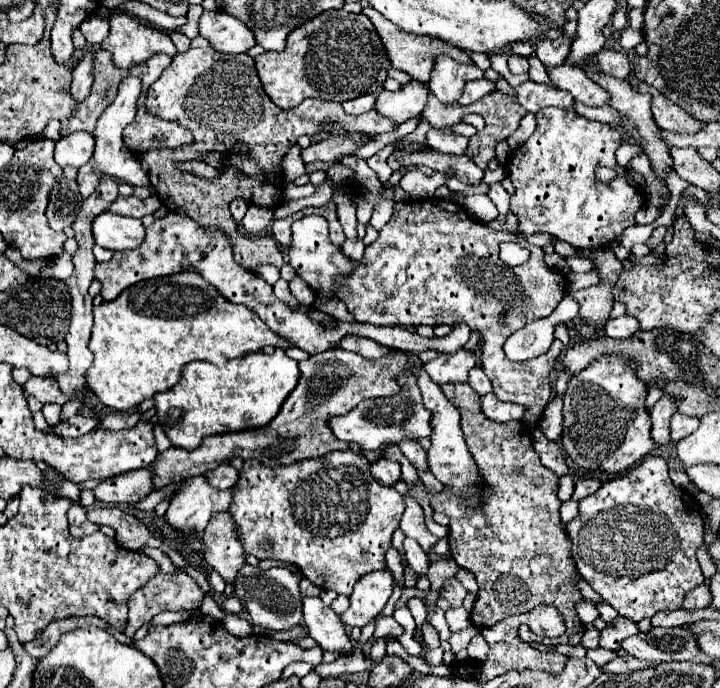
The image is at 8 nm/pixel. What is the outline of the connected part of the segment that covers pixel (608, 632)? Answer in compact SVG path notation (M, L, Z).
M617 616L611 624L607 624L605 630L601 630L601 646L607 650L619 650L619 642L625 640L627 636L633 636L633 632L637 630L637 624Z

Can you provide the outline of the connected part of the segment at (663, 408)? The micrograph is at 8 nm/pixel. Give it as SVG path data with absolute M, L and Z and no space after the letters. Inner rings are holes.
M663 394L661 400L649 410L649 416L653 420L653 430L651 436L659 446L665 446L671 442L669 438L669 420L677 412L677 398Z

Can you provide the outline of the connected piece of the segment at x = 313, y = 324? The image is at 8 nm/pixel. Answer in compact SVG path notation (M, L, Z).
M169 212L167 216L155 220L149 228L145 228L145 240L139 248L135 250L123 250L123 252L113 252L113 258L109 262L97 262L95 264L95 278L101 282L101 296L103 300L115 300L125 288L137 284L139 280L147 278L161 278L161 276L171 276L179 274L185 270L195 270L201 274L223 298L231 300L233 304L243 304L249 310L253 310L263 322L269 324L269 328L279 334L287 336L293 344L297 344L301 350L309 354L319 354L331 348L337 348L341 338L353 334L353 336L363 336L371 338L377 344L383 344L385 348L391 350L405 350L405 352L423 352L427 348L439 350L439 352L457 352L463 348L471 336L471 328L465 322L457 322L451 330L449 336L445 338L421 338L417 332L401 326L373 326L373 324L359 324L359 322L345 322L345 320L335 320L333 326L323 326L321 322L313 320L309 316L313 306L299 304L297 308L291 308L289 304L281 302L275 294L271 284L267 284L261 276L255 272L247 272L243 266L239 266L233 260L233 250L231 250L231 240L229 236L215 228L215 226L199 226L195 220L189 216L181 216L179 212Z

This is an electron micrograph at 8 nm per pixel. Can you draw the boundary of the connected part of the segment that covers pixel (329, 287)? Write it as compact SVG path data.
M315 214L305 216L305 218L293 222L293 226L291 226L289 264L311 286L311 290L317 296L327 296L327 298L333 298L335 278L339 274L347 274L355 266L353 260L349 260L347 256L343 256L341 250L335 244L331 244L331 240L329 240L328 222L323 220L323 216L315 216Z

